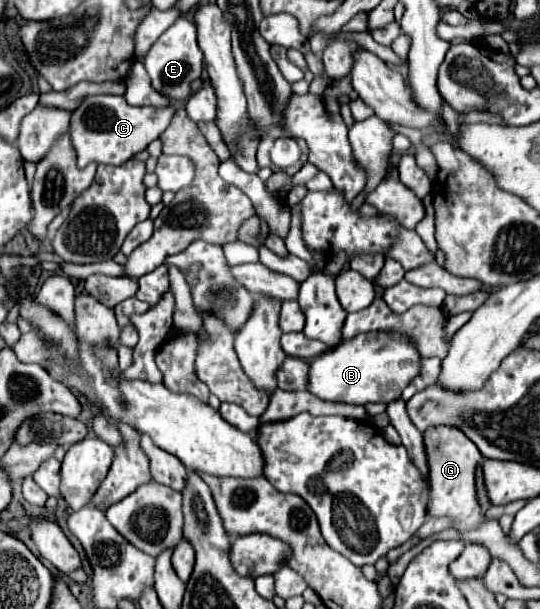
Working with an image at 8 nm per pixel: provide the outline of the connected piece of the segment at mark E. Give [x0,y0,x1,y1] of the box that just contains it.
[143,16,203,102]

